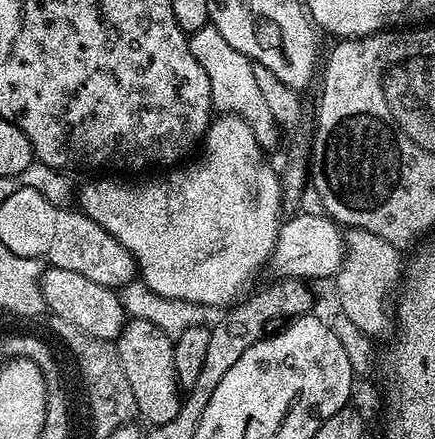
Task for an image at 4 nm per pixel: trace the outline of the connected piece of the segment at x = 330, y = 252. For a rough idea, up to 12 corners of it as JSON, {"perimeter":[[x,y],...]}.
{"perimeter":[[326,214],[280,222],[275,277],[327,279],[341,269],[344,232]]}

